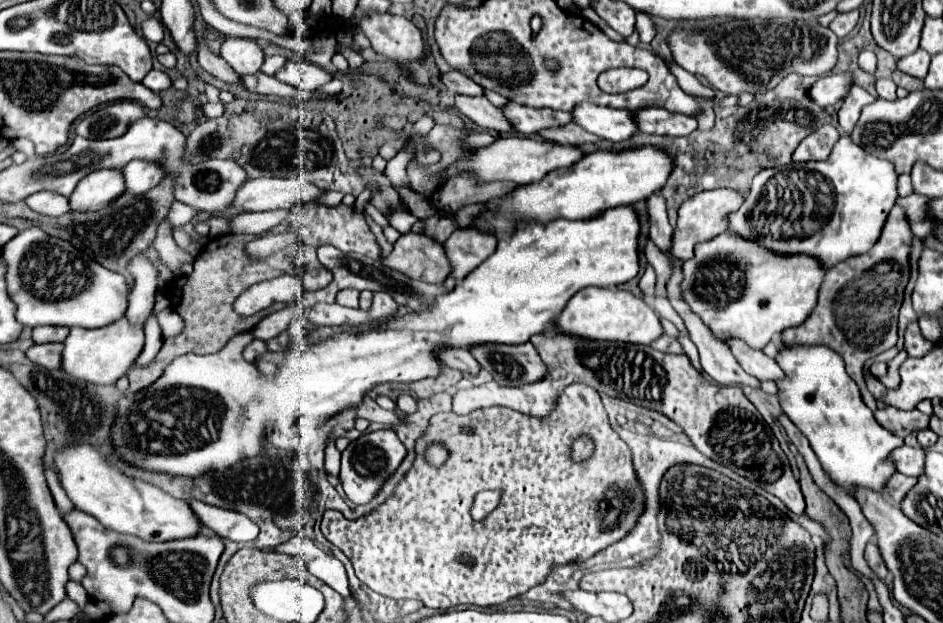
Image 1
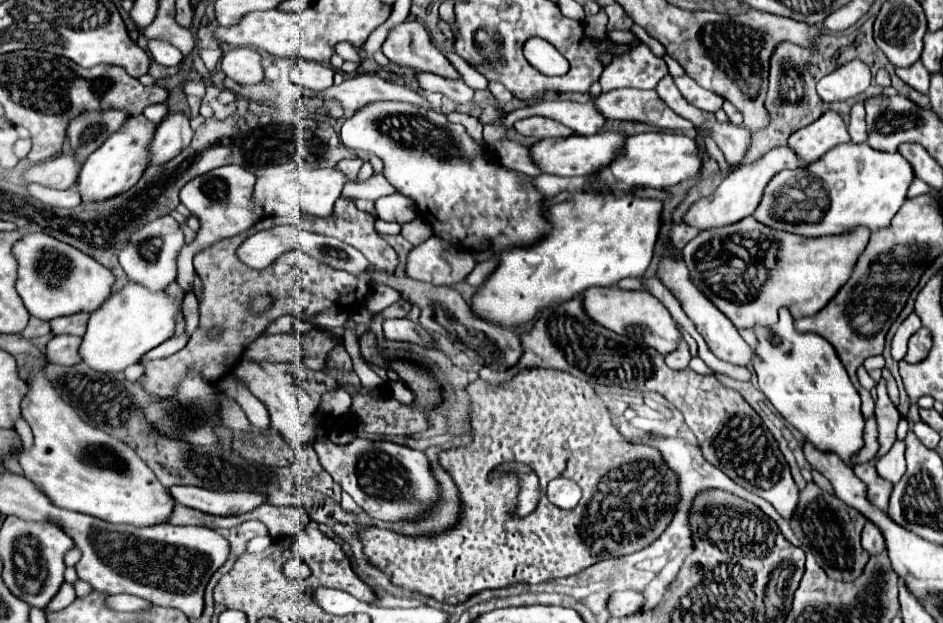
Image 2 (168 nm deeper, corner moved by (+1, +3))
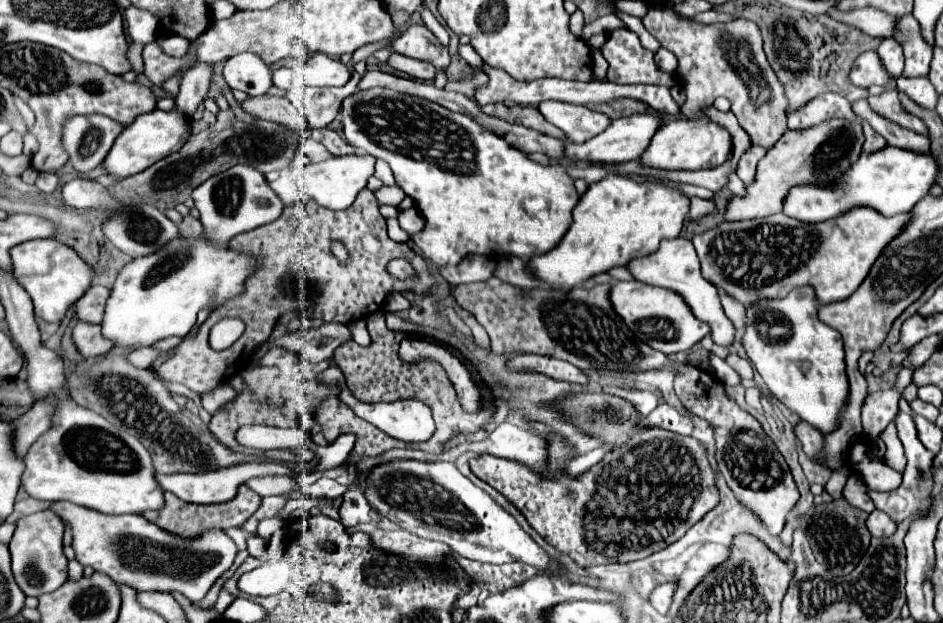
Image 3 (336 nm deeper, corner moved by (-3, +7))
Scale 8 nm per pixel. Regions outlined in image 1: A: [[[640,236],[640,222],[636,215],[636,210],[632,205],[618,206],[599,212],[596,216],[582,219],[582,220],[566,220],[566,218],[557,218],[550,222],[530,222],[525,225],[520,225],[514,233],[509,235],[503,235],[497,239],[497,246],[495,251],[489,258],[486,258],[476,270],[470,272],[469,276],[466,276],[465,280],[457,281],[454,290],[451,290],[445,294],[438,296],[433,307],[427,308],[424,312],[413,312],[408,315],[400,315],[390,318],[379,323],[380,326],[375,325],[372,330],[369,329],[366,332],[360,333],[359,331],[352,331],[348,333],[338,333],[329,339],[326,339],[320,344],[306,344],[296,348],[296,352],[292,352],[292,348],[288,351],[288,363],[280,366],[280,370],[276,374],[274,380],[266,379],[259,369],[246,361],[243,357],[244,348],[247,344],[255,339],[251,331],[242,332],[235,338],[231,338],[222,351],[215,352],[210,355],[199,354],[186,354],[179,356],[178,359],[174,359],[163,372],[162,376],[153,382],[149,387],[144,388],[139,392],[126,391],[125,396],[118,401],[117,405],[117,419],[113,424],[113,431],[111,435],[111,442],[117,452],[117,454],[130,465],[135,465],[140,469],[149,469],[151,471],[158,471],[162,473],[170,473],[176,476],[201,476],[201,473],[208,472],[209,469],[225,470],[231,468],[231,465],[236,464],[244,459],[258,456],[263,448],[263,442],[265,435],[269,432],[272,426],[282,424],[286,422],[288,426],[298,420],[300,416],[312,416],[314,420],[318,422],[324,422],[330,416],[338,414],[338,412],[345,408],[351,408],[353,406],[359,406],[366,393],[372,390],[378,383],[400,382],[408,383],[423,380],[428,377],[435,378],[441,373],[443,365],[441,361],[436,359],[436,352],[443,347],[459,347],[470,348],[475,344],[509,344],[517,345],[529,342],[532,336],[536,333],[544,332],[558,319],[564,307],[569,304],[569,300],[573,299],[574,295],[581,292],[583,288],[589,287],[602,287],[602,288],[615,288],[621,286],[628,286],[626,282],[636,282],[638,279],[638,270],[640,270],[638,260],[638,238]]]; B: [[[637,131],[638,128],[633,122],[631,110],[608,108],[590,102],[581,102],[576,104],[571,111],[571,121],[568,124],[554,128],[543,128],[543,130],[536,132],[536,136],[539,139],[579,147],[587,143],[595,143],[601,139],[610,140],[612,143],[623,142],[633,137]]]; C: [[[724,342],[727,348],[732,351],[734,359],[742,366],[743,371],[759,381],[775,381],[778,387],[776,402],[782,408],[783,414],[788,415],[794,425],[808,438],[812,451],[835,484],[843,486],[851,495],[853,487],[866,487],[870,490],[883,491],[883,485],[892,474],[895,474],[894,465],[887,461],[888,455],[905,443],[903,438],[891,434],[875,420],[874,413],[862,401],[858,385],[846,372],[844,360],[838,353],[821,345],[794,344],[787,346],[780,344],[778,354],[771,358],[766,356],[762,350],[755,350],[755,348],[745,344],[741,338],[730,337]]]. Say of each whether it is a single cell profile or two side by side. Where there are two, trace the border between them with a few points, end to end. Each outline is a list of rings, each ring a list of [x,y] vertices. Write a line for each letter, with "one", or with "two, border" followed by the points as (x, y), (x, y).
A: one
B: two, border (571, 121), (586, 130), (601, 138)
C: two, border (774, 358), (782, 371), (780, 378), (774, 380)

